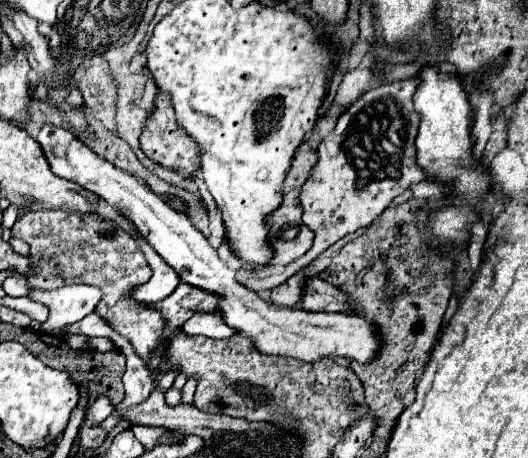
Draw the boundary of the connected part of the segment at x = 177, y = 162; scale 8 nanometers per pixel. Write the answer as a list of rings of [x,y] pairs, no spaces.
[[[160,92],[156,94],[156,110],[142,130],[140,146],[142,146],[142,150],[148,158],[152,158],[154,162],[160,162],[162,166],[178,170],[182,176],[192,176],[192,174],[198,172],[198,166],[200,166],[200,158],[198,158],[198,152],[196,152],[198,146],[190,136],[186,136],[176,126],[176,118],[174,118],[174,110],[172,110],[168,94],[160,94]]]

